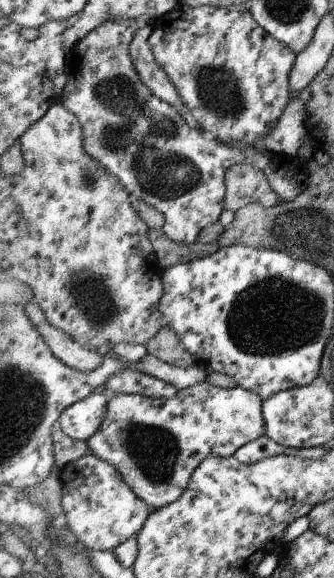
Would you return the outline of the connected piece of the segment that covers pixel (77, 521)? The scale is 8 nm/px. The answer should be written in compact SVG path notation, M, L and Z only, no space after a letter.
M92 451L63 468L61 479L65 485L64 507L68 513L67 522L77 542L88 549L118 549L128 539L138 536L151 517L150 505L132 489L123 473Z

